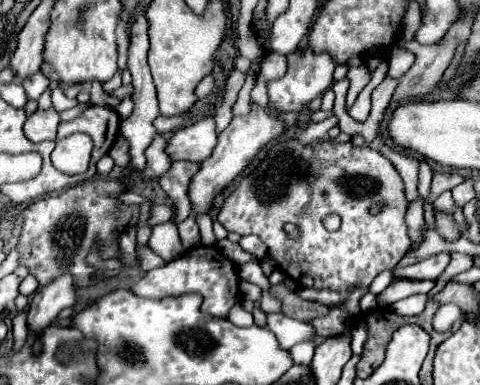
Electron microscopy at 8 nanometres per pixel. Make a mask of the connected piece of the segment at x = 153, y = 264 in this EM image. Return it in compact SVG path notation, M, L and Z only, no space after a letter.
M136 245L136 253L138 253L138 267L142 271L150 271L164 265L164 261L148 245Z

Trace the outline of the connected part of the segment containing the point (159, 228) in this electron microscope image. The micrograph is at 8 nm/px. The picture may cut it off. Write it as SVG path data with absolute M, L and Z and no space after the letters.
M160 223L152 227L152 237L148 245L164 259L172 261L174 257L180 257L184 253L184 247L178 237L178 229L174 223Z

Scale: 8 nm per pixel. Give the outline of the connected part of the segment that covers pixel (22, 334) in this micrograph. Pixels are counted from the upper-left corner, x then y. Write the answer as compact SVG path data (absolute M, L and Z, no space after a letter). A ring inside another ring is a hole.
M20 313L18 317L14 317L14 321L12 321L12 333L14 333L14 351L18 351L22 345L24 345L24 341L26 341L26 337L28 337L28 329L26 329L26 315L24 313Z

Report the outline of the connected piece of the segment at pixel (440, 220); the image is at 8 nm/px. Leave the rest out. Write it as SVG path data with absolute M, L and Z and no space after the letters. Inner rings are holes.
M434 209L434 229L440 237L444 237L446 241L456 241L460 239L460 231L458 231L458 223L454 221L452 213L444 213Z

